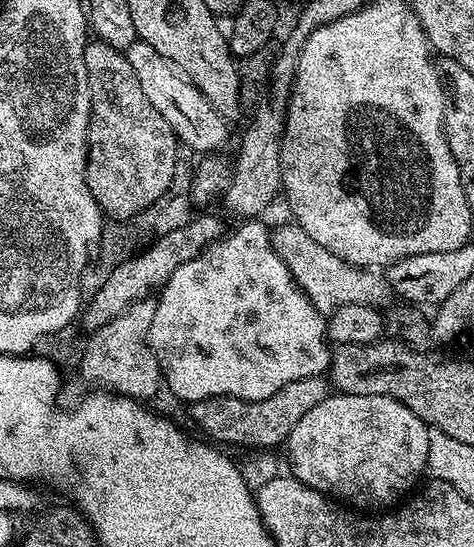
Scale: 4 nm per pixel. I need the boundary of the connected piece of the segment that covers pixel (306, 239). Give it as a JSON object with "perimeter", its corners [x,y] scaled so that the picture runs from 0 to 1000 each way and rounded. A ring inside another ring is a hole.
{"perimeter":[[[620,404],[597,408],[572,422],[572,452],[593,470],[593,477],[620,506],[622,519],[639,530],[643,543],[660,550],[684,580],[698,576],[724,558],[774,558],[806,563],[829,534],[819,525],[814,508],[797,494],[755,488],[686,455],[686,448],[669,448],[652,426]]]}

